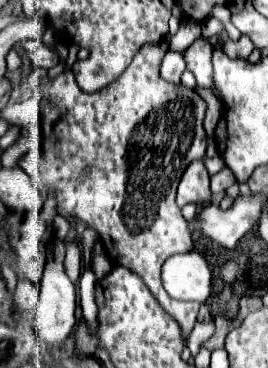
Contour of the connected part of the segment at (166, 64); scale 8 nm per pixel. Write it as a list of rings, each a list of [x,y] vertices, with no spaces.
[[[169,50],[163,58],[163,64],[161,64],[161,76],[169,82],[179,82],[181,74],[185,70],[185,58],[183,58],[183,52],[173,52]]]

